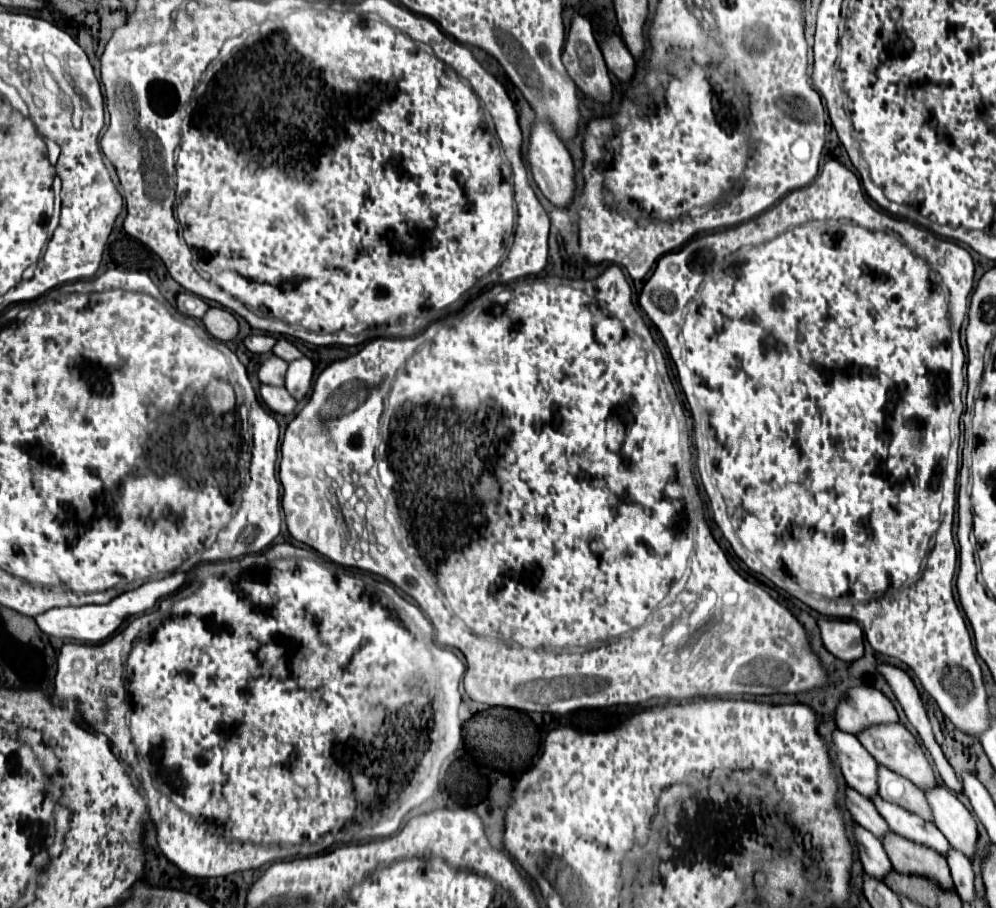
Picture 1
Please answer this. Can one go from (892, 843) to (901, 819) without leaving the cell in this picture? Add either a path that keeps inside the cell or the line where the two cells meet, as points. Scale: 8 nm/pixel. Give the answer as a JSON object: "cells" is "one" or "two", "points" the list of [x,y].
{"cells":"two","points":[[890,830],[921,845],[936,849],[938,852],[941,852],[941,855],[945,856]]}

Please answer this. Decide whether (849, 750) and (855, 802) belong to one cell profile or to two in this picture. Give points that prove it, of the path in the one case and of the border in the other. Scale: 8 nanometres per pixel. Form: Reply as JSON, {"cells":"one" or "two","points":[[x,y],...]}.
{"cells":"two","points":[[847,786],[853,787],[853,789],[856,789],[859,793],[862,793],[865,797],[870,798]]}

